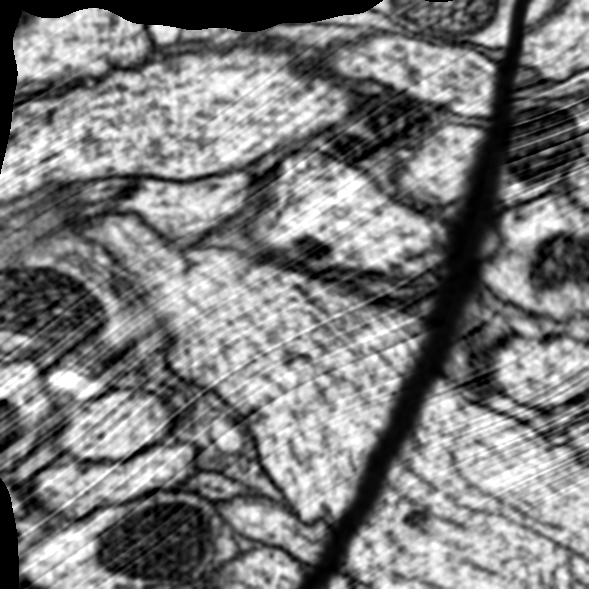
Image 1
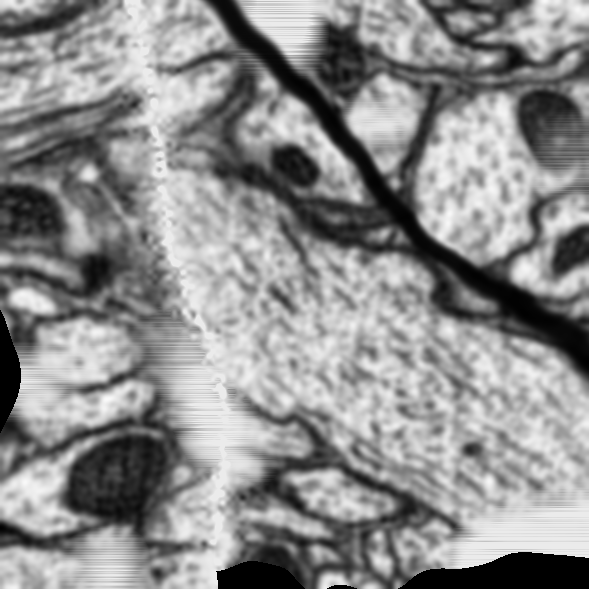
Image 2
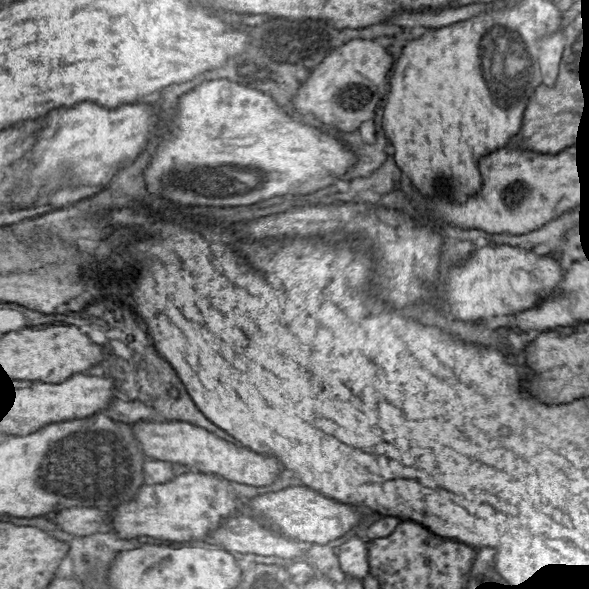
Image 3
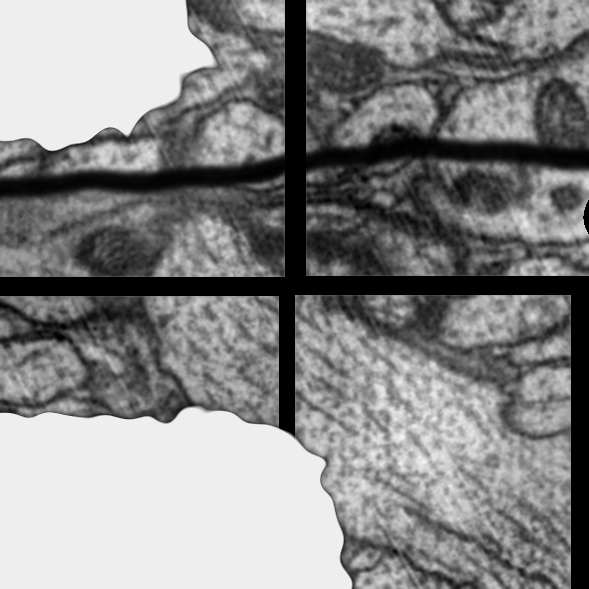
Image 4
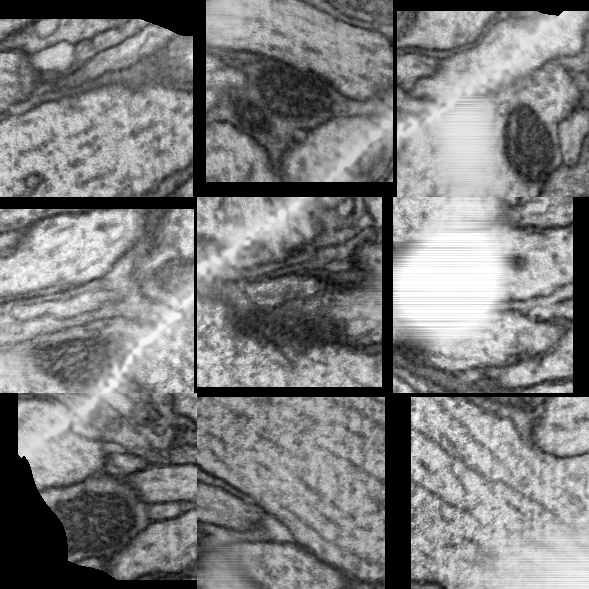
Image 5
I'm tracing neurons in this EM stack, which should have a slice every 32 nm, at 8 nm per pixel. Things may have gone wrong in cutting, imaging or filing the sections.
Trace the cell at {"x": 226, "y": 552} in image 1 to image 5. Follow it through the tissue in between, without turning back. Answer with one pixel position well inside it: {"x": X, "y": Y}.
{"x": 159, "y": 512}

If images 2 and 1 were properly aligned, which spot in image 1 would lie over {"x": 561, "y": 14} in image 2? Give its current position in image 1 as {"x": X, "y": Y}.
{"x": 575, "y": 39}

